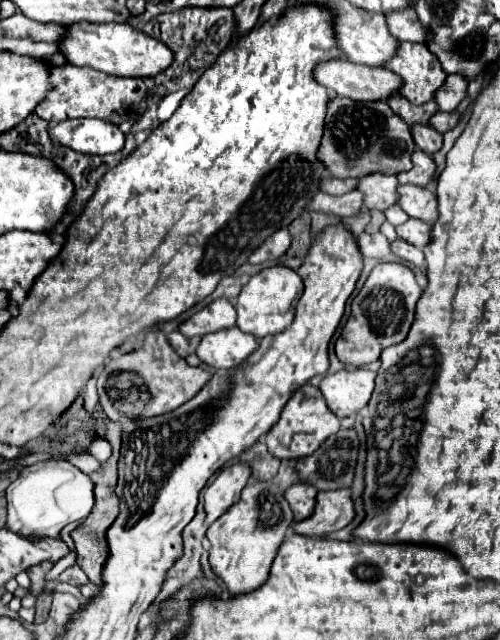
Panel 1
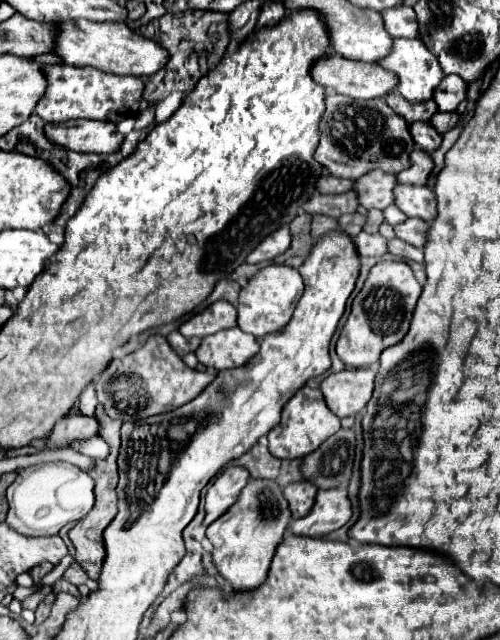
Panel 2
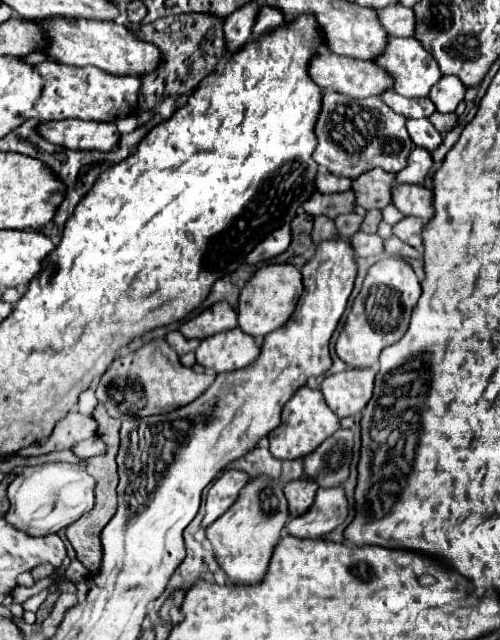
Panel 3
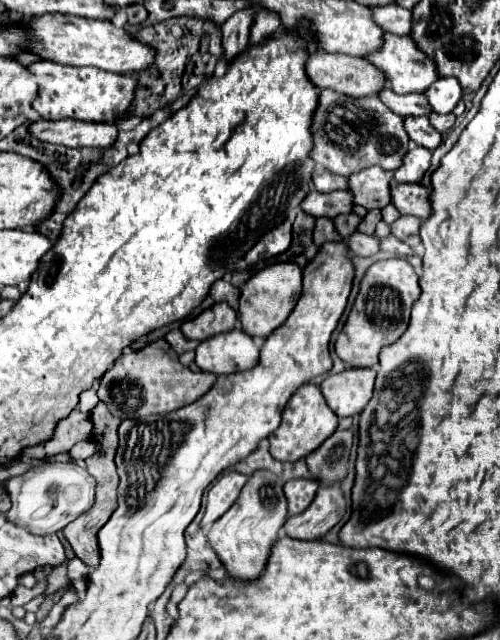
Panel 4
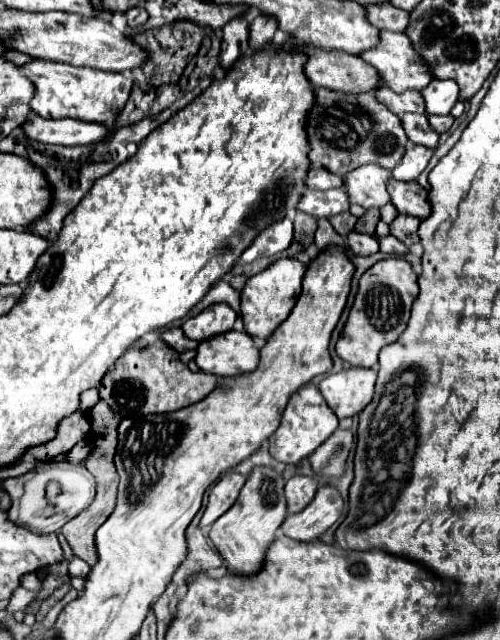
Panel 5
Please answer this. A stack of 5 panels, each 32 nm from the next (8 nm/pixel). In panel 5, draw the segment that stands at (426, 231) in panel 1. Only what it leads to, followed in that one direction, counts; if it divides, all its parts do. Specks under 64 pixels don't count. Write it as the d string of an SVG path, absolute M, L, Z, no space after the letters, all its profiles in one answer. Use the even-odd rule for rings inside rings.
M398 214L392 222L390 222L390 234L396 236L400 242L404 242L406 246L412 246L418 240L418 224L420 220L416 216L408 216L408 214Z

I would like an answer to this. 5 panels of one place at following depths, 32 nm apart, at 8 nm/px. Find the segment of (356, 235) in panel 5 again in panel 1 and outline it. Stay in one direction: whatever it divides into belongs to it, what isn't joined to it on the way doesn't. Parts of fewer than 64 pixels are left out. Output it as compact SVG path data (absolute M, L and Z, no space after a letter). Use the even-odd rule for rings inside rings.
M362 232L358 238L358 248L364 256L372 256L372 258L386 258L390 254L390 242L386 240L384 234L376 232L376 234L368 234Z

